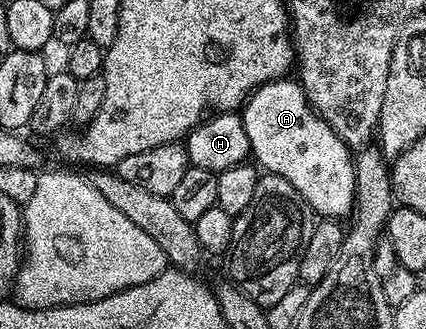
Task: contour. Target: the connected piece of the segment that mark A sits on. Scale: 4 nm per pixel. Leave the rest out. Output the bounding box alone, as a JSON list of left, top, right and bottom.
[240,80,356,219]

